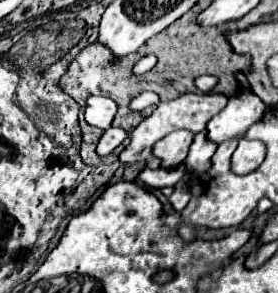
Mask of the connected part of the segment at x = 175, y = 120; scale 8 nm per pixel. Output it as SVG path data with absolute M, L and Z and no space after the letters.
M186 93L186 95L180 95L178 99L174 101L168 101L168 103L160 103L152 117L146 117L130 135L130 145L122 151L119 155L119 161L121 163L134 163L134 161L146 161L150 169L158 169L161 165L161 160L152 157L152 145L162 139L164 135L172 133L172 131L178 131L178 129L186 129L186 131L192 131L194 135L204 131L206 129L206 123L216 115L220 113L224 107L226 107L228 99L224 99L224 95L212 95L212 93Z

